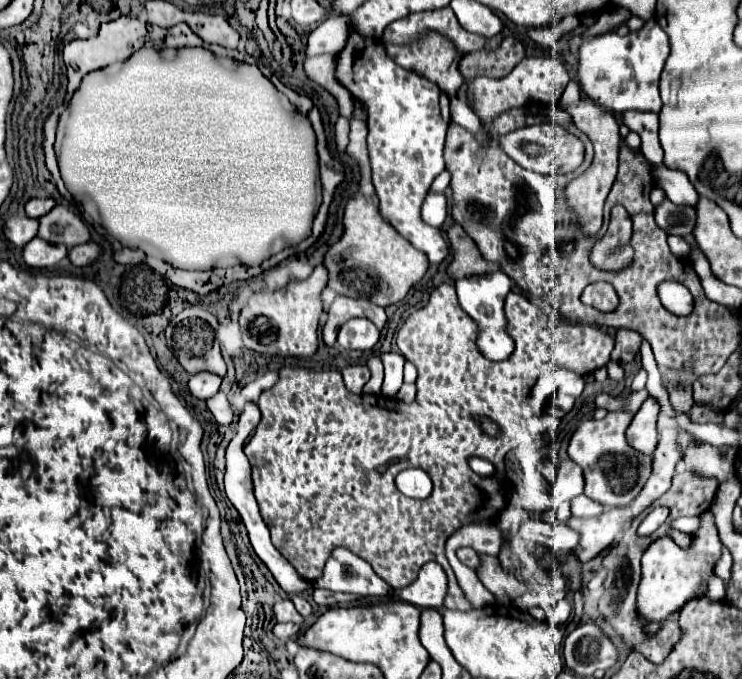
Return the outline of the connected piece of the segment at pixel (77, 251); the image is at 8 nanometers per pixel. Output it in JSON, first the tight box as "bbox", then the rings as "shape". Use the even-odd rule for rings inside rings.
{"bbox":[68,241,102,267],"shape":[[[90,241],[90,243],[84,243],[84,245],[78,245],[78,247],[70,249],[68,257],[70,257],[72,265],[76,265],[76,267],[86,267],[86,265],[90,265],[90,263],[94,263],[94,261],[98,259],[100,251],[102,251],[100,245]]]}

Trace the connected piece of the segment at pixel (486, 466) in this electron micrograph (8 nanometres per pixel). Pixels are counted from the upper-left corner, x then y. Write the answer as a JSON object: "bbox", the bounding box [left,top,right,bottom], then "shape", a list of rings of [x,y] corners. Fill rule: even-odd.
{"bbox":[468,457,494,477],"shape":[[[468,457],[468,465],[480,477],[488,477],[494,473],[494,465],[488,463],[486,459],[480,459],[480,457]]]}

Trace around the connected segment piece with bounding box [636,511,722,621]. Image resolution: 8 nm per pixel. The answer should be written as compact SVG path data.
M712 511L700 515L700 527L692 535L690 549L682 549L670 535L658 537L642 555L642 579L638 585L636 613L644 621L664 621L668 615L684 607L690 599L708 591L708 581L714 575L714 565L720 559L722 541L718 537Z

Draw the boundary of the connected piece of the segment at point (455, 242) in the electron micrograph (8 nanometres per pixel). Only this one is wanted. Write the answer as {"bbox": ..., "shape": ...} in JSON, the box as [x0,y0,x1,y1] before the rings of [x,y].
{"bbox":[448,225,488,279],"shape":[[[452,225],[448,229],[450,247],[454,253],[454,259],[448,267],[448,275],[452,279],[462,279],[470,275],[484,275],[488,273],[488,261],[482,259],[482,253],[478,251],[476,243],[468,237],[462,225]]]}

